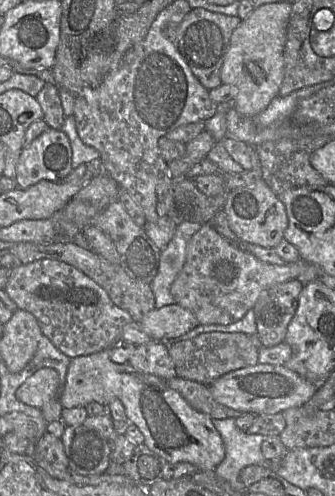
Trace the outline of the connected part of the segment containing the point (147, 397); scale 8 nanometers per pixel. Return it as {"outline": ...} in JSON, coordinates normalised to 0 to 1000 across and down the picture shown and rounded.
{"outline":[[[328,704],[212,724],[182,788],[176,762],[176,810],[188,823],[257,821],[272,810],[319,821],[343,804],[367,813],[382,853],[403,855],[430,877],[430,895],[501,933],[561,931],[600,952],[633,952],[669,927],[672,899],[627,839],[579,825],[528,788],[499,778],[496,766],[415,748],[385,732],[334,730]]]}

